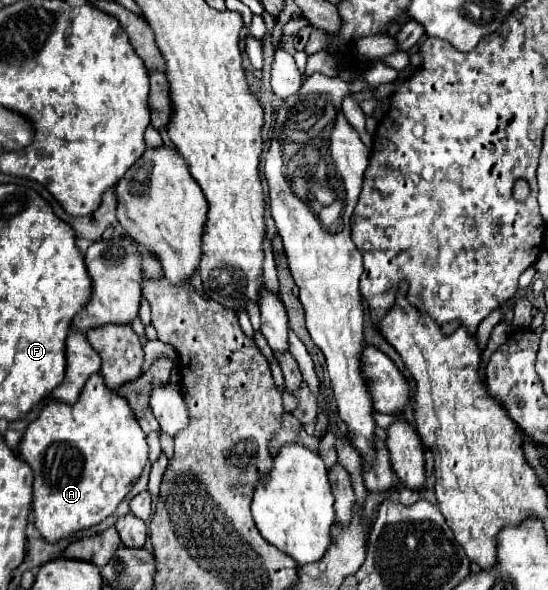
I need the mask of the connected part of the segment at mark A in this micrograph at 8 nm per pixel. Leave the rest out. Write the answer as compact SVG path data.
M94 373L82 387L80 399L74 405L60 401L44 405L40 415L26 427L18 457L22 457L34 473L34 525L46 541L56 543L74 531L98 525L116 511L118 503L128 495L148 461L148 443L128 401L116 391L106 389L102 377Z

